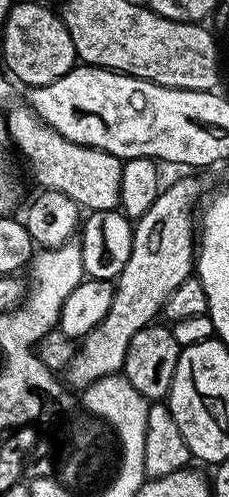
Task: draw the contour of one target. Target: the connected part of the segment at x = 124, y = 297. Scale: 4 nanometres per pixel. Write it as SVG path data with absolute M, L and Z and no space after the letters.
M178 179L174 184L163 186L158 192L152 209L133 224L134 240L128 265L119 273L114 283L112 309L104 313L104 321L96 329L83 335L77 344L74 359L64 372L64 378L75 389L87 387L109 375L122 371L128 345L140 329L151 326L156 317L163 314L163 307L180 288L182 282L191 278L196 267L196 211L194 206L202 195L202 183L198 179Z

